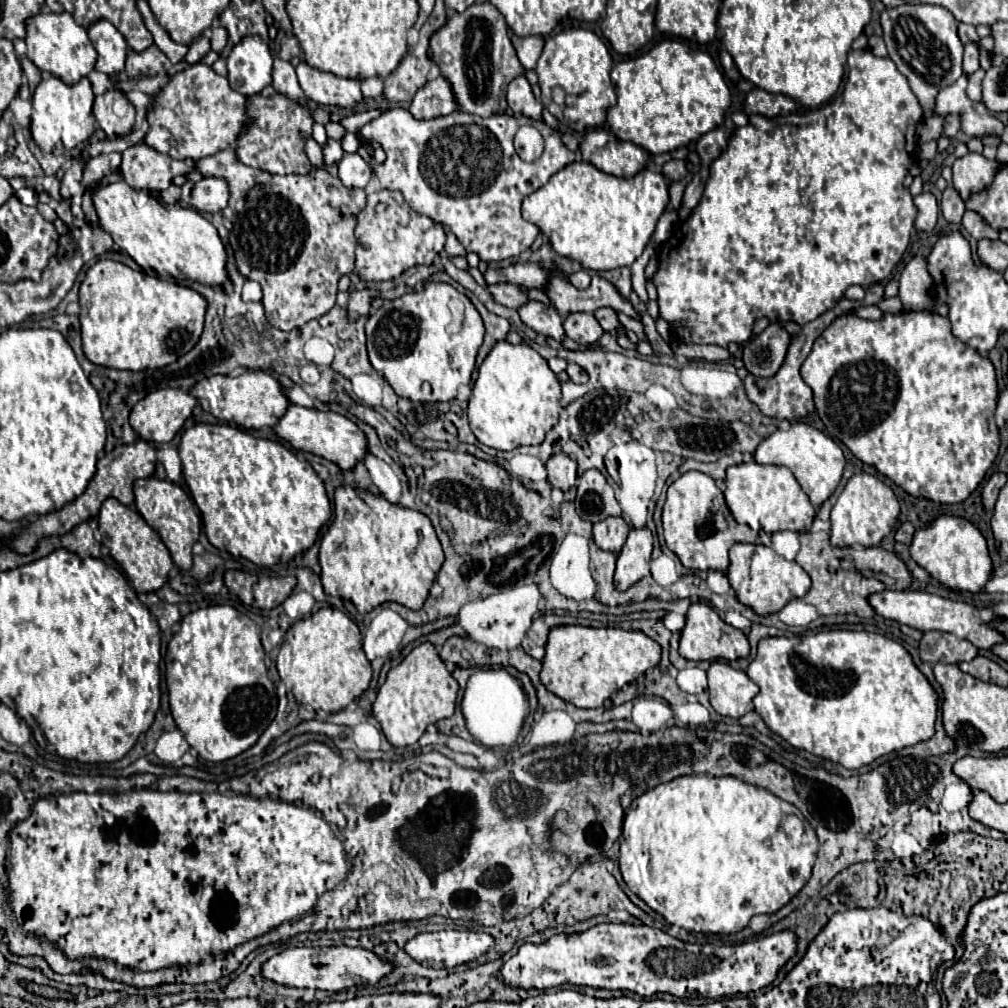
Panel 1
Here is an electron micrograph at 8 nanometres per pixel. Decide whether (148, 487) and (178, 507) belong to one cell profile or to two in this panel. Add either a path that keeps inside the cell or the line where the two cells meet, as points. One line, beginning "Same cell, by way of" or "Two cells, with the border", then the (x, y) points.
Same cell, by way of (158, 487)

